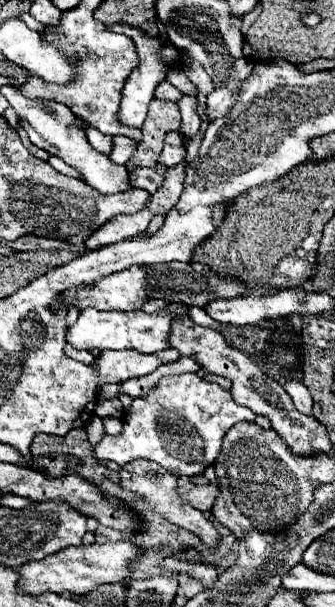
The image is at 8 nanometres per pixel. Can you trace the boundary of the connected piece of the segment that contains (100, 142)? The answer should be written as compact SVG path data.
M91 125L87 127L87 139L97 151L110 154L113 147L113 136L105 135Z

